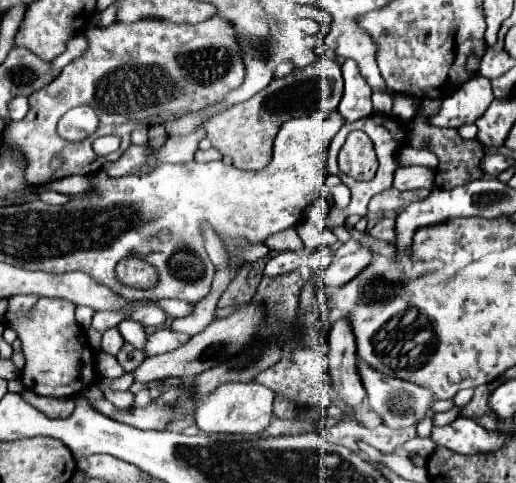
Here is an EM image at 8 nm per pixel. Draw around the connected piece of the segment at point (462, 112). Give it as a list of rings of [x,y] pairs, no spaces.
[[[476,77],[464,83],[452,97],[442,101],[440,113],[434,113],[428,121],[436,127],[460,127],[464,123],[476,123],[494,101],[492,83],[486,77]]]

